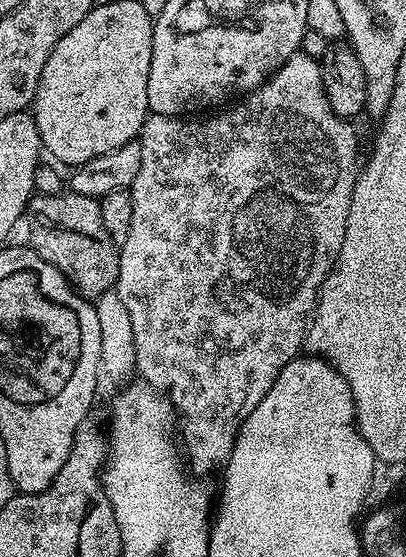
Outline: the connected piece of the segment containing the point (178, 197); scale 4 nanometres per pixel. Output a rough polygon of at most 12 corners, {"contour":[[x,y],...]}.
{"contour":[[152,114],[114,290],[193,473],[301,355],[356,132]]}

